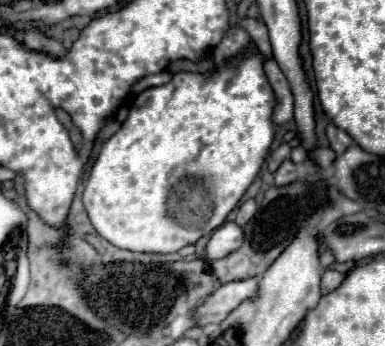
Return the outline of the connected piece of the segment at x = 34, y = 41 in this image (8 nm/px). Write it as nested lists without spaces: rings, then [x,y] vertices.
[[[36,29],[26,31],[26,35],[24,35],[24,47],[26,47],[26,49],[30,49],[30,51],[46,53],[46,55],[56,57],[56,59],[60,59],[60,57],[64,57],[64,55],[66,55],[66,49],[62,47],[62,43],[60,43],[60,41],[54,41],[54,39],[50,39],[50,37],[46,37],[46,35],[38,33]]]

